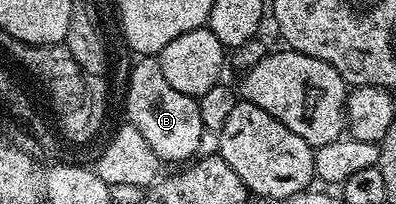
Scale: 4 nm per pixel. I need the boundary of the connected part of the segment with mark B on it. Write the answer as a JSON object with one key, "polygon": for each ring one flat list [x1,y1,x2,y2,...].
{"polygon":[[142,55,137,60,138,62,130,69,130,86,126,89,125,120,134,125,136,131,140,131,140,135,144,135,148,147,152,147,159,162,189,162,199,152,197,149,201,147,204,136,197,100,176,91,176,87,172,87,172,83,164,79,164,71,157,56]]}

